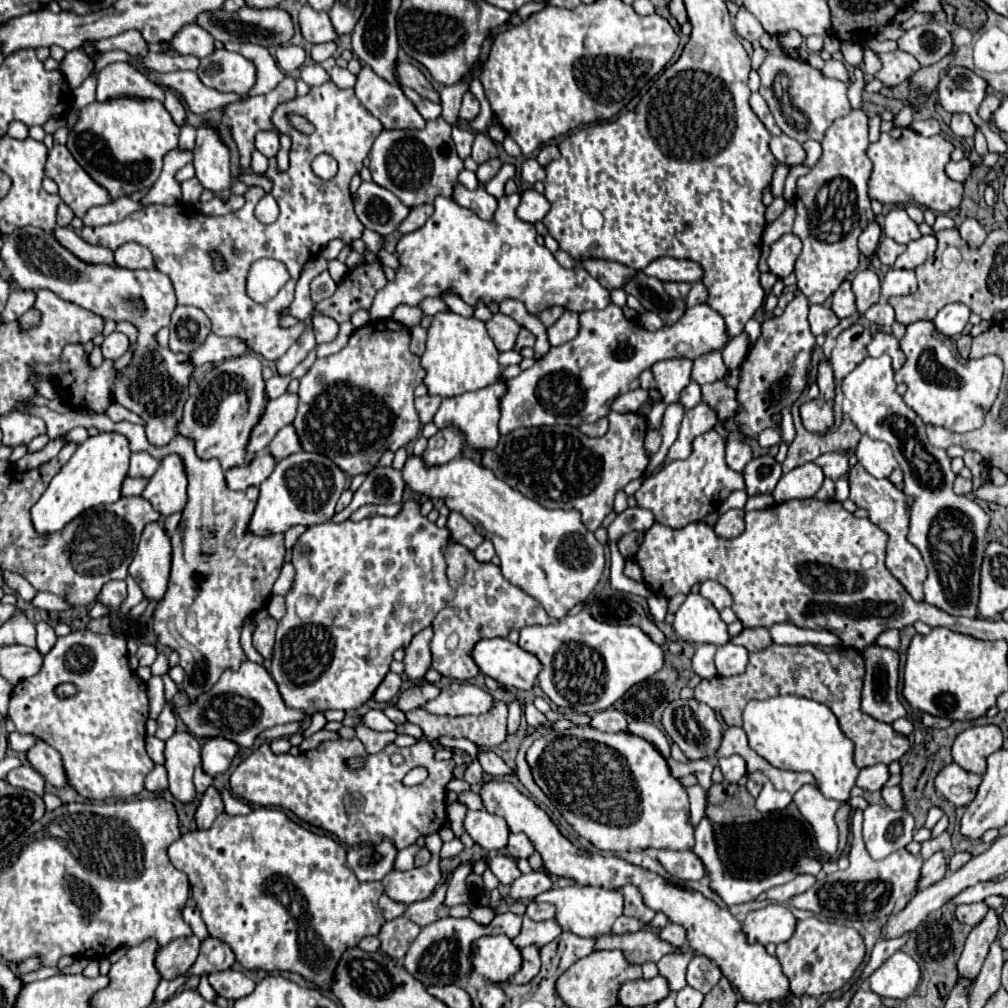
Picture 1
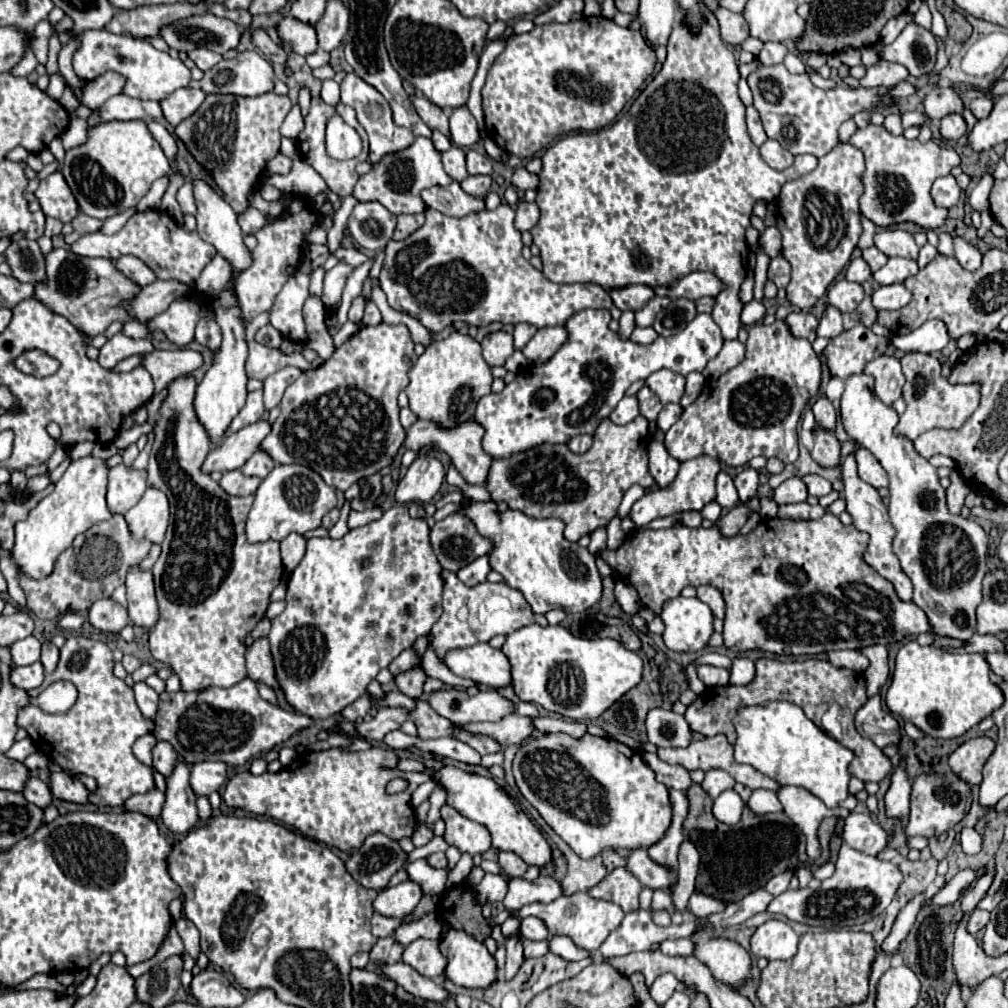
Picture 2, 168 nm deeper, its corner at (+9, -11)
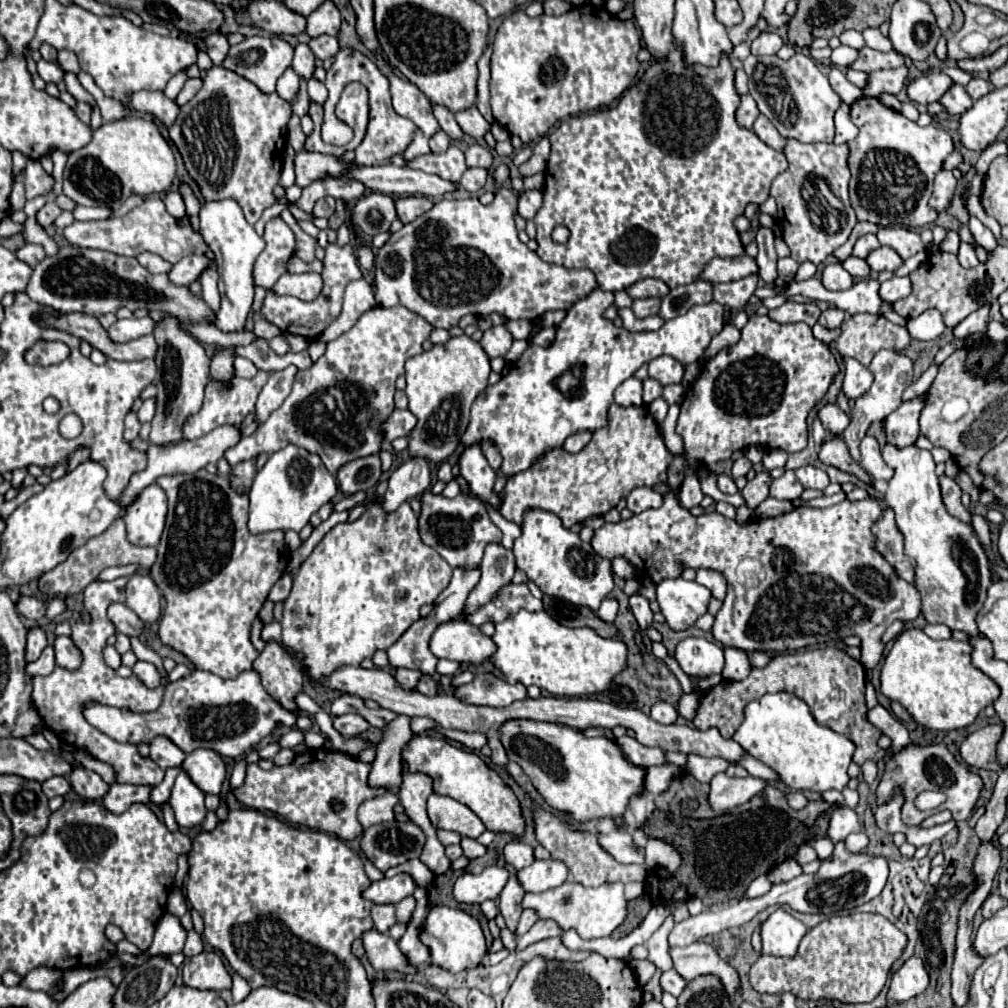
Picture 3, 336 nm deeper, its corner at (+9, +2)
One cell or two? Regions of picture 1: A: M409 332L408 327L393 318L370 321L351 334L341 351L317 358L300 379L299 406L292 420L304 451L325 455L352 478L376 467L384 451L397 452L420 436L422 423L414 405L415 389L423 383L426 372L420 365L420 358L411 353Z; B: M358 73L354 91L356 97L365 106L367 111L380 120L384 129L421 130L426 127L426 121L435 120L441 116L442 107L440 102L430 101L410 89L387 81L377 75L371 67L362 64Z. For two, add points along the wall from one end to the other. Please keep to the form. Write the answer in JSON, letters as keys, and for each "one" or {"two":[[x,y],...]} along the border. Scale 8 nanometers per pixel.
{"A":"one","B":{"two":[[402,87],[404,94],[426,120]]}}

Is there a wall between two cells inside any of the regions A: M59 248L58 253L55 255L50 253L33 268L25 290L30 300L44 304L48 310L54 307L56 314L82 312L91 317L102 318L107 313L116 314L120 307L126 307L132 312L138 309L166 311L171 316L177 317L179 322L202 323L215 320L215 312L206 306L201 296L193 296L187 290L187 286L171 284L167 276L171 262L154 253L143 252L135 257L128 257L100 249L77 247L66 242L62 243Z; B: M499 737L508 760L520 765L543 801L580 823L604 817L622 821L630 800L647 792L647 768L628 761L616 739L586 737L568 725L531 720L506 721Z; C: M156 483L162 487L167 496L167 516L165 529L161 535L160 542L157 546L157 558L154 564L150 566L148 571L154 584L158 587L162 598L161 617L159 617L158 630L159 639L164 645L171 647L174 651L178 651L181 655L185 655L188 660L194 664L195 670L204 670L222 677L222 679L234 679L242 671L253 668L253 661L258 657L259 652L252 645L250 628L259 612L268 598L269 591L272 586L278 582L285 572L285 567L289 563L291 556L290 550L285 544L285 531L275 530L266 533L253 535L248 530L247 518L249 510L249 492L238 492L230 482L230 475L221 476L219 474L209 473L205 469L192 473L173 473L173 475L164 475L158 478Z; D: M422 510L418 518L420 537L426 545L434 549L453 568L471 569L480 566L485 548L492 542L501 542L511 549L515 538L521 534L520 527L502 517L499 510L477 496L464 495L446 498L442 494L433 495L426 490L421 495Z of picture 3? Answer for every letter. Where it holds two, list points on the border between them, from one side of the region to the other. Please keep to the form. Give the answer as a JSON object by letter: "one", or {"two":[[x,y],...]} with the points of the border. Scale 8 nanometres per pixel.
{"A":{"two":[[134,258],[151,272],[166,274]]},"B":"one","C":"one","D":{"two":[[482,501],[487,515],[501,533],[501,541]]}}

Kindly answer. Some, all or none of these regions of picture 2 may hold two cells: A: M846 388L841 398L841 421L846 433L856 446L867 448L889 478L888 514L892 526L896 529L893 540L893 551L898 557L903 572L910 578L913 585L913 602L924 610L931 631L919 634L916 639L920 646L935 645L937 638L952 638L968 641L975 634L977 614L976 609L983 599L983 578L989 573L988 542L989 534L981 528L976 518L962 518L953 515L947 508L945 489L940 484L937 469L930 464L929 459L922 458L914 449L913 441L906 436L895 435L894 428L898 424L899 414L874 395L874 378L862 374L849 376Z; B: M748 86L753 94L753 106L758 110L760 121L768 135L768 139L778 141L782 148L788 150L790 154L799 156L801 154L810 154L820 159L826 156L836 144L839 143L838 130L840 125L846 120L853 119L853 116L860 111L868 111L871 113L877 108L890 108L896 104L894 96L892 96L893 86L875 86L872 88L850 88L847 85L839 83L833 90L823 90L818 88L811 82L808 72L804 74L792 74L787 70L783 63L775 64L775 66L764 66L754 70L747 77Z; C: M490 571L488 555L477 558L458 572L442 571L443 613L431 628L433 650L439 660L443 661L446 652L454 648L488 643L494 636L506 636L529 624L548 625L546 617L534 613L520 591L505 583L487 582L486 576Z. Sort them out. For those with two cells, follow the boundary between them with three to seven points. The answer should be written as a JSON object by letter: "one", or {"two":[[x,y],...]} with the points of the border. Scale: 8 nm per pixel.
{"A":"one","B":"one","C":{"two":[[455,573],[465,585],[471,586],[482,581],[486,582]]}}

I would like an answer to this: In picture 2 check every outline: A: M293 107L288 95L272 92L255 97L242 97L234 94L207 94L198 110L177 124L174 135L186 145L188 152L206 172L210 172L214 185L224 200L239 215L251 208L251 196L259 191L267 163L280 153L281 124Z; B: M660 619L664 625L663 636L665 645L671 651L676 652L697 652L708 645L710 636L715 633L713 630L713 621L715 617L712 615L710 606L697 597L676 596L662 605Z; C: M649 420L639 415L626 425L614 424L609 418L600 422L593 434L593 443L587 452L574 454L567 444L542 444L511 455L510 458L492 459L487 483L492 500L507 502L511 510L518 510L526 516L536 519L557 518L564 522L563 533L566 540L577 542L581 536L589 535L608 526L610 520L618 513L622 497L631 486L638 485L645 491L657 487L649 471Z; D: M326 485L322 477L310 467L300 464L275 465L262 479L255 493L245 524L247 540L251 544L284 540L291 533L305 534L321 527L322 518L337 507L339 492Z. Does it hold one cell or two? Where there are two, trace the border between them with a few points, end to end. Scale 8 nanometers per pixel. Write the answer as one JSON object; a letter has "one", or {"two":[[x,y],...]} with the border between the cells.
{"A":"one","B":"one","C":"one","D":"one"}

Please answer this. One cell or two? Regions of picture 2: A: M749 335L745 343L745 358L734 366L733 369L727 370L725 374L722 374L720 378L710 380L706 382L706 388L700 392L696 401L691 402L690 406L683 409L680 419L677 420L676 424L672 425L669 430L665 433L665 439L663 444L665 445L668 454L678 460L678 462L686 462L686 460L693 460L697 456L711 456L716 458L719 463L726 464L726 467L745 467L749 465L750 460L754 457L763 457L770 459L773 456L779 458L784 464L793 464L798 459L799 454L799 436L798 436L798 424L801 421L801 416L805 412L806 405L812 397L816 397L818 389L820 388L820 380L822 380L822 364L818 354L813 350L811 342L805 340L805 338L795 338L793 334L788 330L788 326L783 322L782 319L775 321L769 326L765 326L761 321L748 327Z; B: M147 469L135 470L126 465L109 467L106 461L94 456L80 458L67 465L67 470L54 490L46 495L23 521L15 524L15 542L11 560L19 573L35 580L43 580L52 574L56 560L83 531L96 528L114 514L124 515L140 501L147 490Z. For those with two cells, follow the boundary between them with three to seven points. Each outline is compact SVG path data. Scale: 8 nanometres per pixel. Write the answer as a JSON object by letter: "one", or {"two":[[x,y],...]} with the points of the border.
{"A":"one","B":{"two":[[109,467],[106,476],[105,500],[107,509],[112,515]]}}

